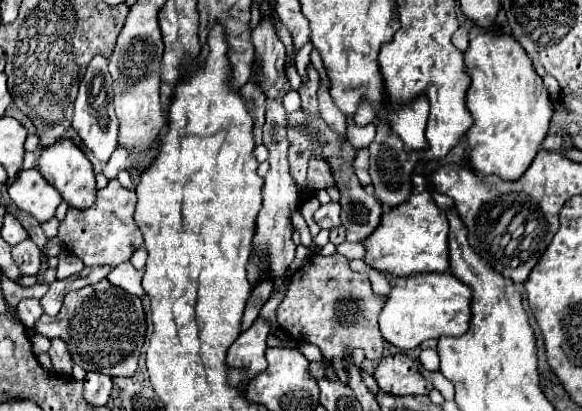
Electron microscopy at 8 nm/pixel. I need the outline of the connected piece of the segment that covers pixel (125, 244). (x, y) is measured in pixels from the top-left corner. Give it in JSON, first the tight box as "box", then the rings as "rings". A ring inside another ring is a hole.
{"box":[59,181,143,267],"rings":[[[109,181],[109,185],[101,191],[97,191],[95,203],[81,211],[69,207],[65,219],[59,225],[59,239],[61,243],[75,253],[87,267],[97,267],[97,265],[119,265],[131,259],[133,251],[143,247],[143,235],[139,227],[135,227],[133,221],[133,211],[135,211],[137,195],[121,187],[121,183]]]}

